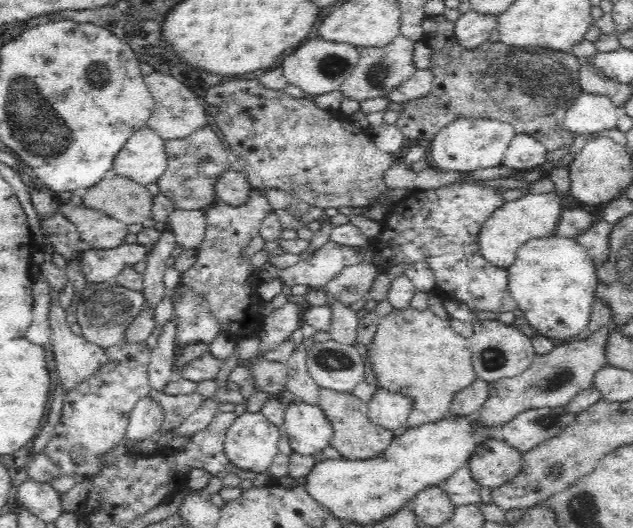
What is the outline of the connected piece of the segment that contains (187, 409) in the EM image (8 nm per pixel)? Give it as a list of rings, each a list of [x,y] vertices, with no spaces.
[[[152,389],[149,394],[164,411],[164,424],[159,434],[178,428],[183,420],[186,420],[205,401],[202,393],[196,391],[192,394],[170,395],[163,390]]]

